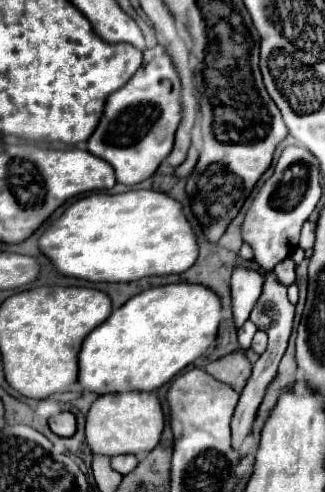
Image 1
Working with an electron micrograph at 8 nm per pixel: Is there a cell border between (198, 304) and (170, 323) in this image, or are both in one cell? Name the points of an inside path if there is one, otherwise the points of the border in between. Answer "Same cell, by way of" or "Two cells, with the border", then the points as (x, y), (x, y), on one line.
Same cell, by way of (192, 309)

